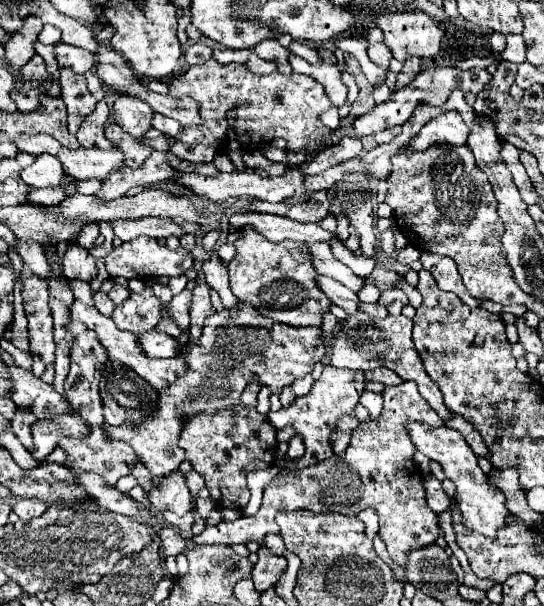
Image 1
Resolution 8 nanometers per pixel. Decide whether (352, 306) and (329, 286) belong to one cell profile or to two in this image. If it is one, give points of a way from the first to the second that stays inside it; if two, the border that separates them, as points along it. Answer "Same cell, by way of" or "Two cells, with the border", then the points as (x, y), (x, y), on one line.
Same cell, by way of (339, 301)

